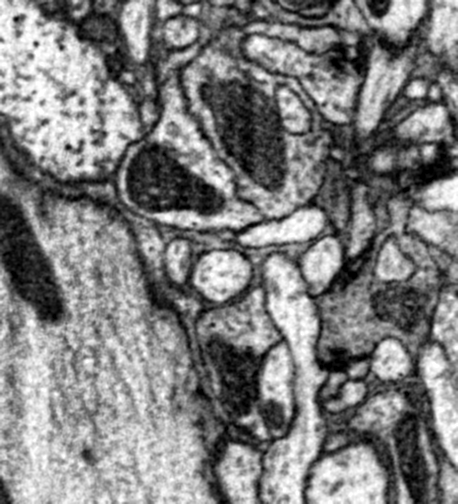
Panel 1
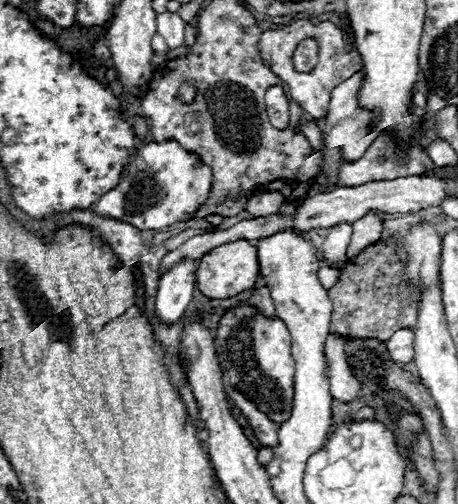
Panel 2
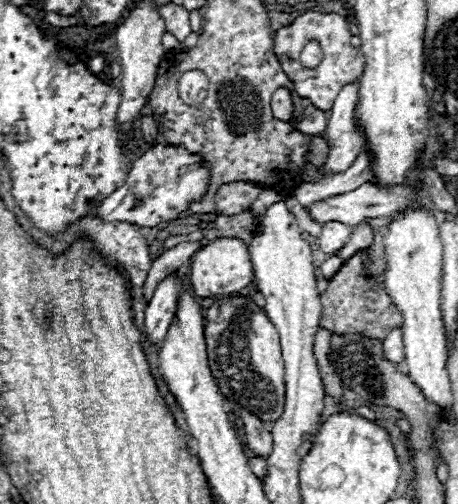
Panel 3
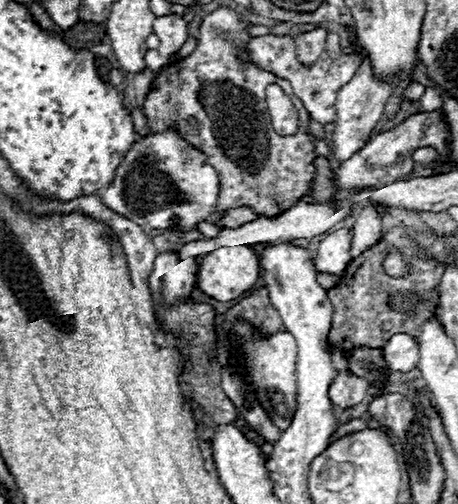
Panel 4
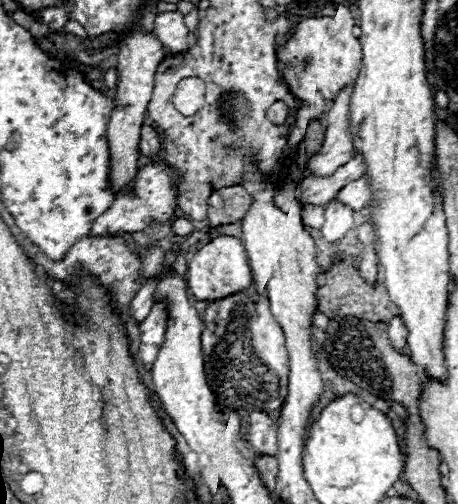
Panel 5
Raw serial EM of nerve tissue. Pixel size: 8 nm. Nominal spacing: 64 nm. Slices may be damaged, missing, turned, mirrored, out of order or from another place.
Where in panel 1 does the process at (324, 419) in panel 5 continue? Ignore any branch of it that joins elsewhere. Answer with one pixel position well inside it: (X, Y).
(347, 500)

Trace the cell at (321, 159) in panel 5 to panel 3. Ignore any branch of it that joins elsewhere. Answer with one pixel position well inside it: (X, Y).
(345, 141)

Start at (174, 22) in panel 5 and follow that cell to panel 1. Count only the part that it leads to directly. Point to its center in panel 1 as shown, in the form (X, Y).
(180, 32)

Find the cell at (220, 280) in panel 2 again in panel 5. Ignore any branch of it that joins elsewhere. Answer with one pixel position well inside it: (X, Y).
(220, 269)

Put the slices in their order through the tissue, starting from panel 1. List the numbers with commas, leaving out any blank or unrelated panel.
1, 4, 2, 3, 5

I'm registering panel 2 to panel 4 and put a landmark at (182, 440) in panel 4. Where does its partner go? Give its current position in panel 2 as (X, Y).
(181, 439)

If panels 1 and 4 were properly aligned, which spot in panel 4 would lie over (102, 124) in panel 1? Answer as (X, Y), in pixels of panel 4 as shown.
(94, 127)

